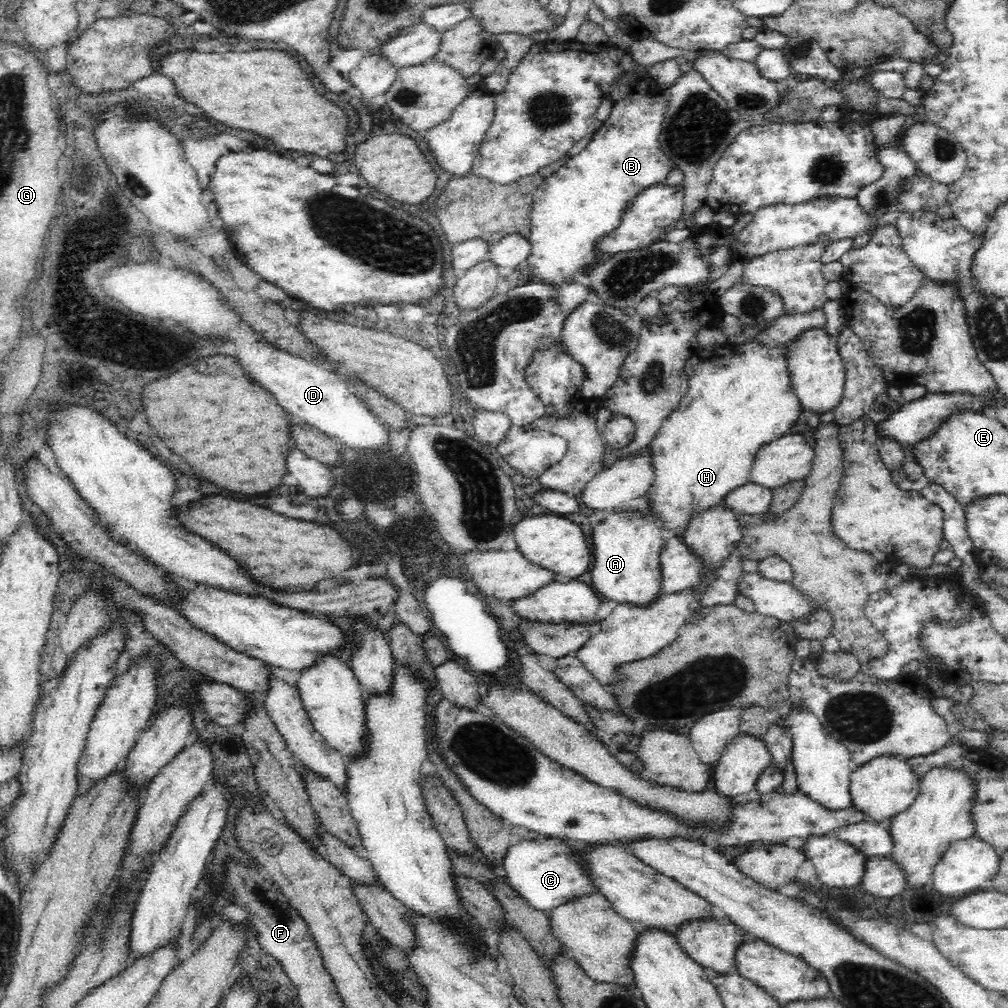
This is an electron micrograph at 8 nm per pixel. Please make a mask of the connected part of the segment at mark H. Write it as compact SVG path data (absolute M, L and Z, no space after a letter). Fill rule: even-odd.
M754 338L746 344L726 342L712 350L699 348L688 358L684 368L688 373L688 395L664 419L648 446L652 451L655 476L645 498L653 516L657 516L672 534L678 535L678 530L684 530L692 513L719 503L732 490L748 483L753 459L760 448L790 433L790 428L796 424L803 406L794 393L788 372L787 355L792 346L793 340L782 346L767 346Z

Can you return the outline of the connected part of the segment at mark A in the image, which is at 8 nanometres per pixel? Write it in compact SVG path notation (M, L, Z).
M617 510L594 526L592 532L594 566L590 574L594 588L606 600L648 609L666 593L660 565L664 542L664 536L653 518L642 516L640 512Z

